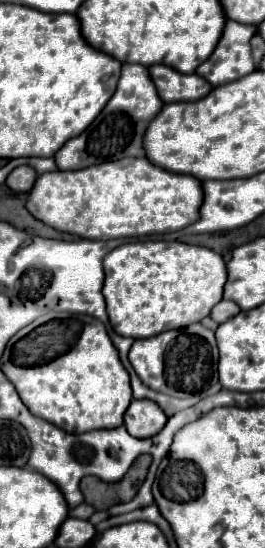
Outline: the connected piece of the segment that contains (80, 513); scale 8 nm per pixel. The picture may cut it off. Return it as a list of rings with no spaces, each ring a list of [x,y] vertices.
[[[81,503],[81,505],[77,505],[77,507],[73,507],[73,509],[69,509],[69,517],[75,517],[75,519],[89,519],[91,515],[93,515],[93,507],[91,505],[87,505],[87,503]]]

